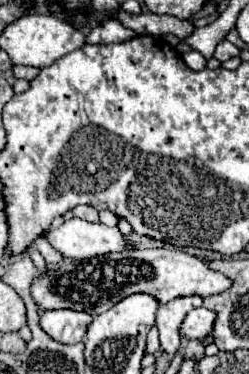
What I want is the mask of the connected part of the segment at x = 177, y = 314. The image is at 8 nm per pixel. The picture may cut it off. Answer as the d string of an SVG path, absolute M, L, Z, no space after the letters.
M200 296L179 297L163 304L157 312L157 330L161 340L161 350L167 354L175 354L181 348L179 328L189 310L201 307L203 299Z

